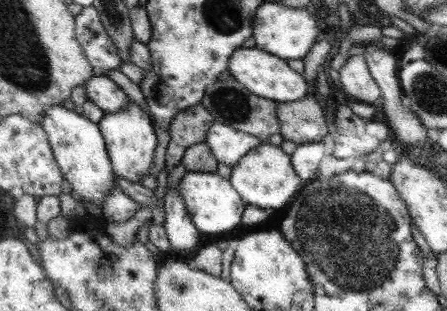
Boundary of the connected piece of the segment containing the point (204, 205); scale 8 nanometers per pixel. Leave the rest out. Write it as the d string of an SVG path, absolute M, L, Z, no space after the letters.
M188 172L182 178L180 193L185 201L186 211L200 234L207 238L213 234L223 234L242 224L246 202L233 188L229 179L210 172Z

